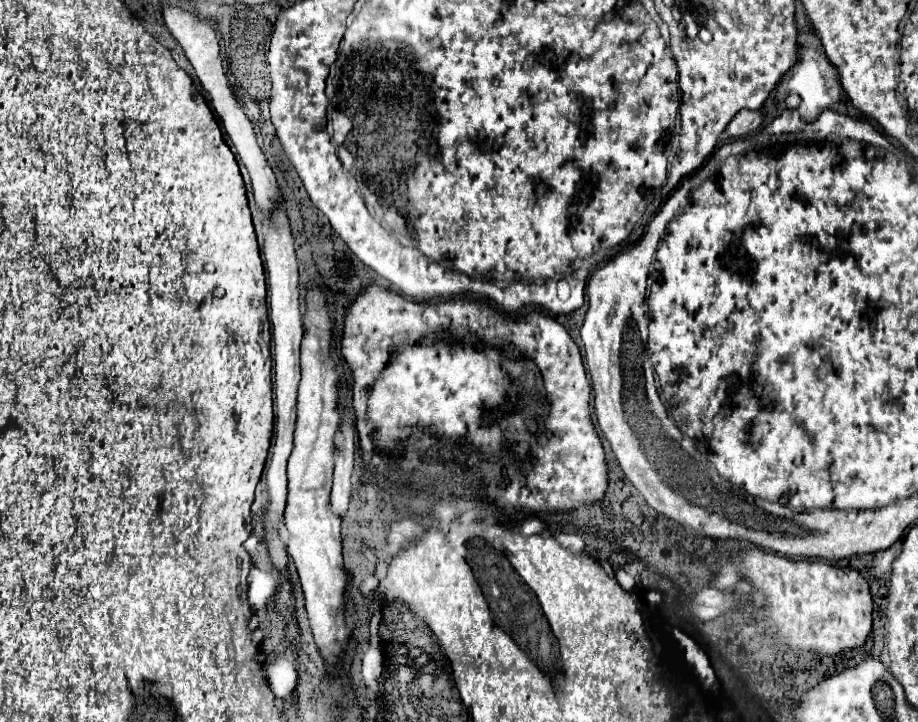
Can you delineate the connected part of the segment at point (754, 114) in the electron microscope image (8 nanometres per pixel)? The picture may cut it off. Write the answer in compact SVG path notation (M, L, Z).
M742 110L740 114L736 114L732 118L732 122L726 128L726 134L728 136L736 136L736 138L746 136L746 134L758 130L758 126L762 124L762 118L764 116L762 116L760 110Z

